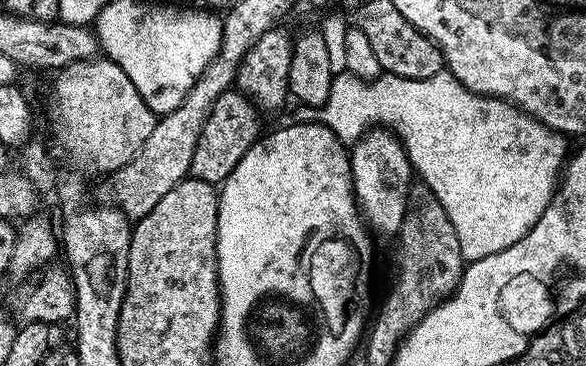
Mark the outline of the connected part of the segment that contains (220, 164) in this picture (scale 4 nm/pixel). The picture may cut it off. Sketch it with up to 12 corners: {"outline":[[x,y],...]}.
{"outline":[[224,90],[190,175],[224,183],[262,137],[253,101]]}

